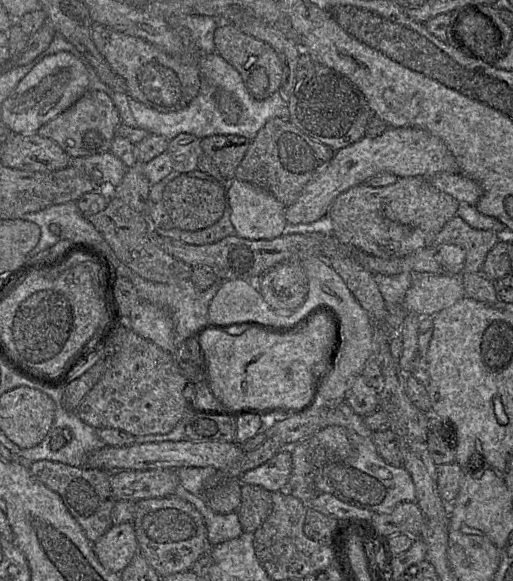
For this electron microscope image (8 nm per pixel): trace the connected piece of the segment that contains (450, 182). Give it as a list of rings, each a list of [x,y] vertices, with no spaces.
[[[438,173],[428,179],[437,190],[444,192],[458,202],[475,206],[482,196],[482,188],[472,179],[460,173]]]

